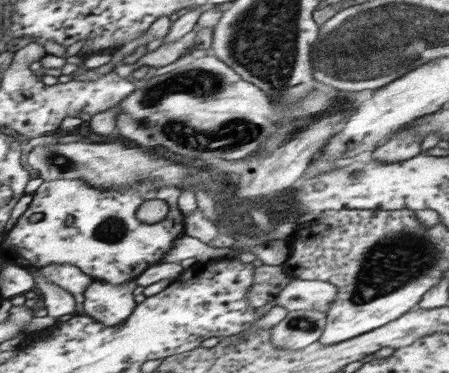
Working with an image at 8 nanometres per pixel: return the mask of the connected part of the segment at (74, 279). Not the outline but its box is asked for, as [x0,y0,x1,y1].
[42,264,94,314]

